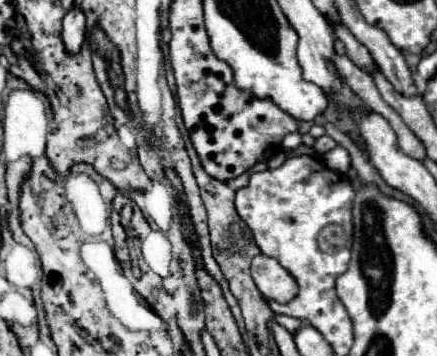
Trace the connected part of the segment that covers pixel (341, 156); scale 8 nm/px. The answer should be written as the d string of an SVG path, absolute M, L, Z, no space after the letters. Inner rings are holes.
M335 147L335 149L327 151L327 153L323 155L323 159L325 159L327 167L333 169L333 171L347 173L347 169L349 169L349 153L347 153L343 147Z

